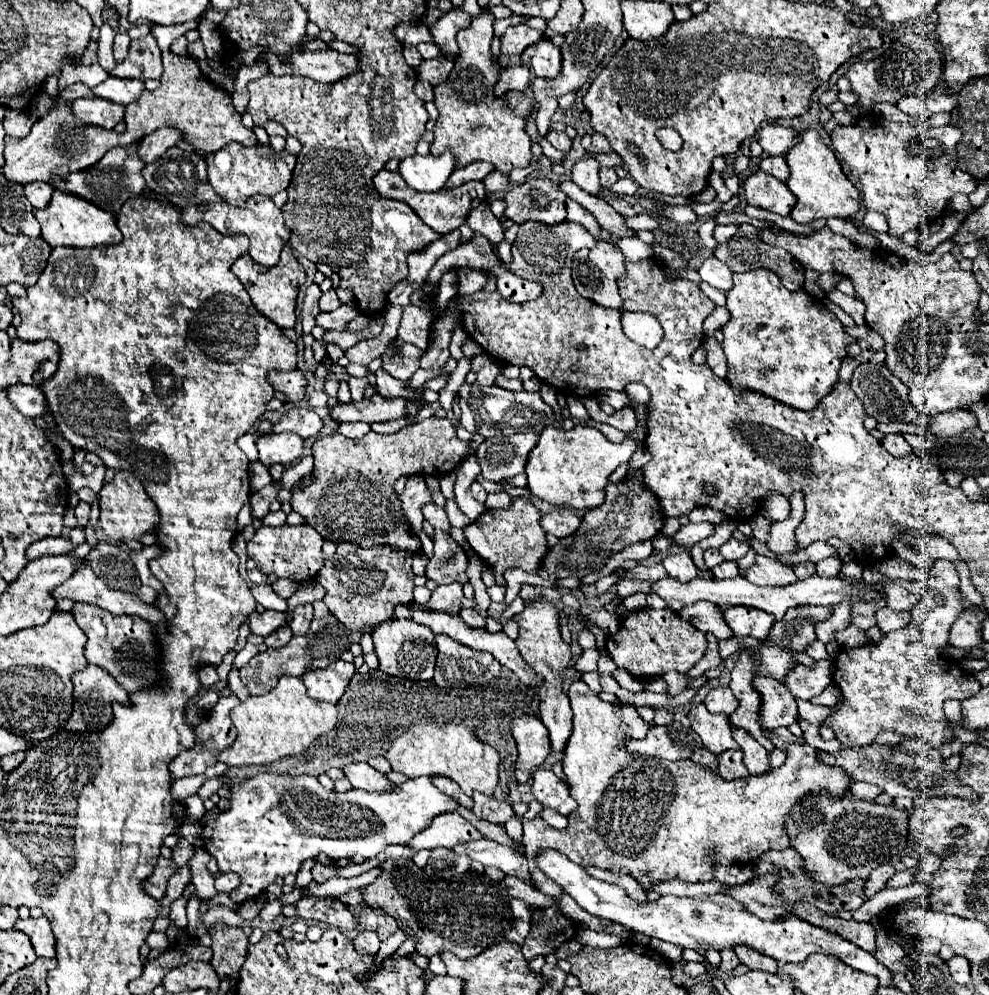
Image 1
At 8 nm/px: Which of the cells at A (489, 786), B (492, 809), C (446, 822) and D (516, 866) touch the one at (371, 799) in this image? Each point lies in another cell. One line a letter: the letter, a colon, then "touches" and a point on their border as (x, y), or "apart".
A: touches (420, 775)
B: touches (485, 820)
C: touches (445, 813)
D: touches (503, 845)

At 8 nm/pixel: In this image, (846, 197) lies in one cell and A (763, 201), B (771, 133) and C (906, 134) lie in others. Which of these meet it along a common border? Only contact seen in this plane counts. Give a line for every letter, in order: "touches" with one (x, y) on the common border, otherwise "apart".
A: touches (794, 195)
B: touches (792, 145)
C: touches (859, 194)

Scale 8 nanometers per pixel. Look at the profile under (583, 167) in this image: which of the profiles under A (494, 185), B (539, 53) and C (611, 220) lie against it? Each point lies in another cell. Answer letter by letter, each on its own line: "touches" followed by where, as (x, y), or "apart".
A: apart
B: apart
C: touches (582, 188)

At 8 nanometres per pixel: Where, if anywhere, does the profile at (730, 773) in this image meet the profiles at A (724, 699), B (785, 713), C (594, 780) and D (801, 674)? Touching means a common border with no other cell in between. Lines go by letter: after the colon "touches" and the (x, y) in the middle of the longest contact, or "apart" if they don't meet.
A: apart
B: apart
C: touches (730, 780)
D: apart

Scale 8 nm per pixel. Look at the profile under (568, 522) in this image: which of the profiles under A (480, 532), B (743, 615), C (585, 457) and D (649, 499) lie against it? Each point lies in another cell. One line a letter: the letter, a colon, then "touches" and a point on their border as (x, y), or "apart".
A: touches (540, 525)
B: apart
C: touches (563, 506)
D: touches (574, 532)

